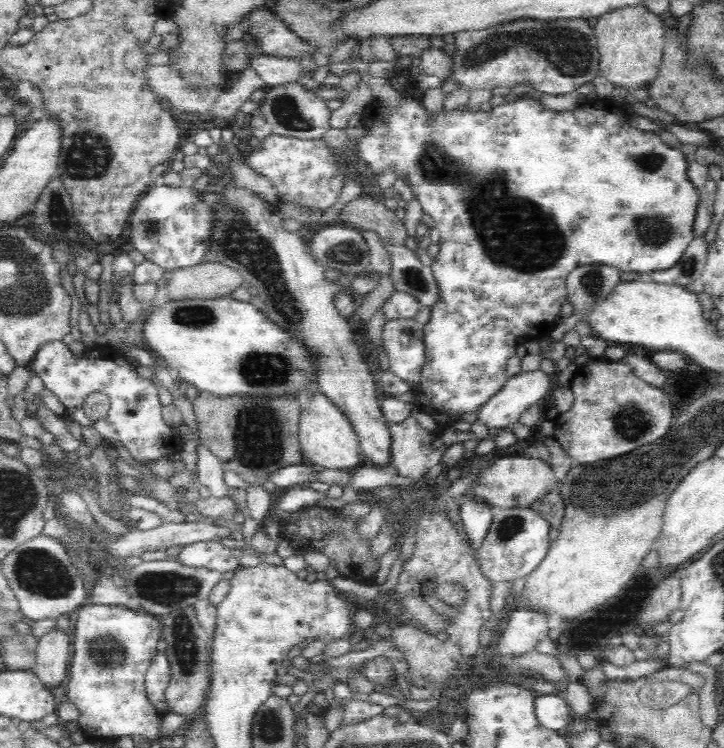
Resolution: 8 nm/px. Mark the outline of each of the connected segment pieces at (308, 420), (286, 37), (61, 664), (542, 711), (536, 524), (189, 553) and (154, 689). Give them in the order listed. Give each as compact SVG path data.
M316 393L308 396L303 403L299 420L299 443L302 460L314 469L322 471L354 471L360 466L360 447L350 421L344 417L325 395Z
M268 8L252 12L242 21L250 34L254 34L266 55L283 56L284 58L302 58L312 50L312 45L296 36L286 23L276 17Z
M53 630L38 639L36 662L32 670L40 683L52 692L65 686L70 662L71 635Z
M555 690L544 695L537 694L535 708L540 725L556 732L568 728L571 721L570 708L566 698L558 696Z
M530 506L493 507L494 520L483 547L475 555L484 576L491 582L517 580L528 576L544 560L551 545L551 524Z
M220 541L196 542L181 547L176 560L188 568L207 568L220 572L234 570L238 565L238 558L235 558L230 549L224 547Z
M156 653L152 664L145 676L145 686L148 692L148 699L152 707L156 708L158 713L168 713L168 701L166 701L166 692L170 686L171 664L165 653Z

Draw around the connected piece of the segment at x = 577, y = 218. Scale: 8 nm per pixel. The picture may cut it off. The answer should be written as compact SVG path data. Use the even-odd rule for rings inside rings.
M409 81L410 85L402 91L403 103L399 107L386 107L375 101L366 106L363 118L371 128L371 133L361 139L351 141L351 144L356 147L358 158L366 162L376 174L382 172L386 166L392 166L394 170L397 170L397 176L404 174L414 196L423 206L424 213L434 219L433 226L440 231L439 252L431 264L440 294L438 294L438 300L430 306L428 322L422 325L425 360L420 380L414 390L422 398L419 403L421 411L430 414L443 428L462 419L464 414L478 412L480 407L483 407L497 392L502 390L508 379L520 372L521 363L516 360L519 338L535 334L536 331L543 330L546 325L556 322L556 318L560 315L560 308L567 300L565 290L567 277L576 268L598 264L616 268L620 273L646 274L644 278L648 278L652 272L662 272L676 266L690 242L695 238L694 222L700 200L699 194L686 174L686 154L682 150L670 148L664 144L658 131L641 131L633 128L618 109L605 109L597 106L592 109L585 103L570 111L552 111L544 108L537 98L530 98L530 100L522 98L518 102L506 102L492 107L492 110L488 112L442 110L433 121L430 121L420 101L419 81Z

